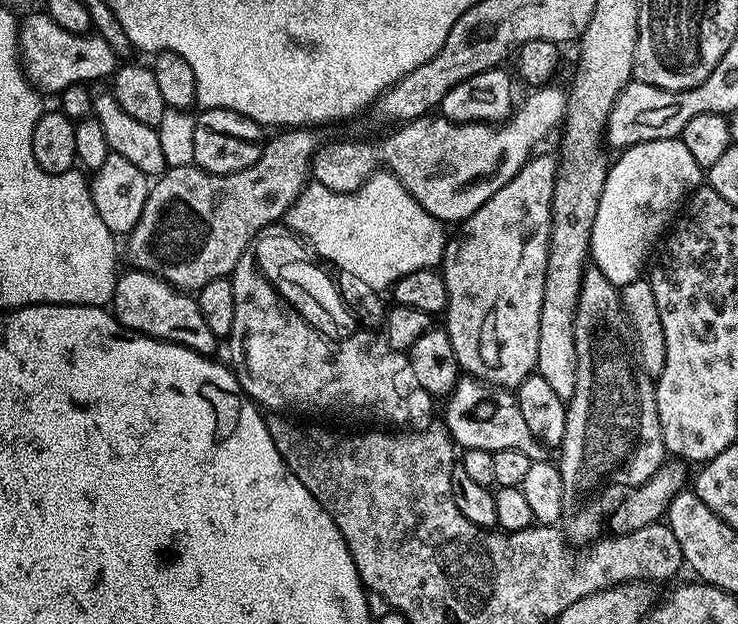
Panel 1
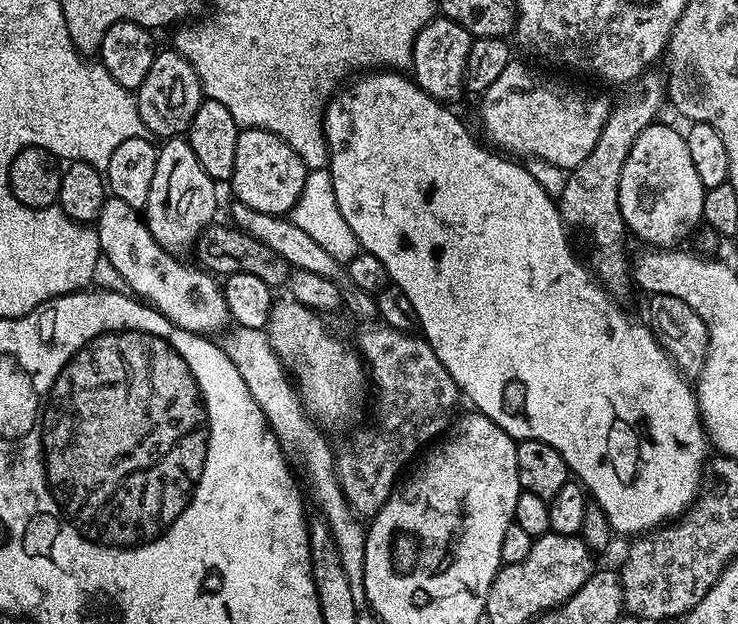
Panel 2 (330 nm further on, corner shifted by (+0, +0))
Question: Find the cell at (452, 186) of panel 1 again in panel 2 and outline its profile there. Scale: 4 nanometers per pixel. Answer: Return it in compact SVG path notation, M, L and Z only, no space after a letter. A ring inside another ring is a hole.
M519 62L508 64L506 70L502 70L502 75L482 93L481 100L484 101L480 104L480 120L484 123L485 134L488 135L487 143L492 143L493 149L501 148L504 151L501 153L512 158L533 156L536 160L545 160L556 168L564 168L563 170L577 168L582 158L586 158L586 154L594 150L594 142L598 142L598 134L602 134L602 126L606 126L608 115L613 109L606 97L587 96L576 88L567 88L556 80L547 80Z

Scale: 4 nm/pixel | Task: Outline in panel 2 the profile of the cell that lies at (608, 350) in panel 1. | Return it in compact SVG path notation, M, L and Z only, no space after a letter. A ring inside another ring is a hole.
M649 70L635 81L632 93L619 105L613 107L612 113L608 115L606 126L602 126L602 134L598 134L598 142L594 142L594 150L582 158L582 162L577 168L571 169L567 173L568 181L564 184L564 189L558 195L558 214L564 219L565 225L576 232L580 232L580 240L584 243L584 248L592 252L592 264L594 276L597 281L613 297L624 296L628 292L628 287L633 287L634 281L630 271L630 256L624 253L624 236L626 229L624 219L620 213L620 179L622 178L622 166L626 166L626 158L630 154L630 146L634 146L634 138L646 130L646 126L657 123L660 107L666 104L666 80L660 76L656 70Z

